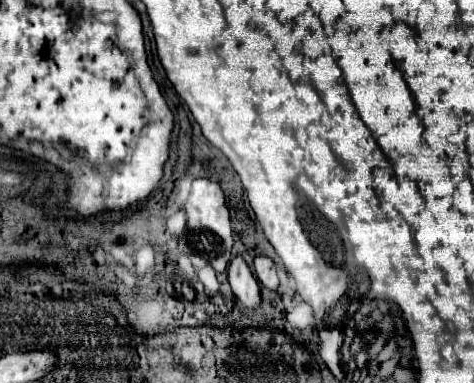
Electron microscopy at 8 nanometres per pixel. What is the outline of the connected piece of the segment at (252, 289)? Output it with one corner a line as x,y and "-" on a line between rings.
236,256
228,266
228,282
232,286
232,292
236,300
242,306
256,308
260,304
260,286
258,280
252,276
252,270
248,268
246,260
242,256

